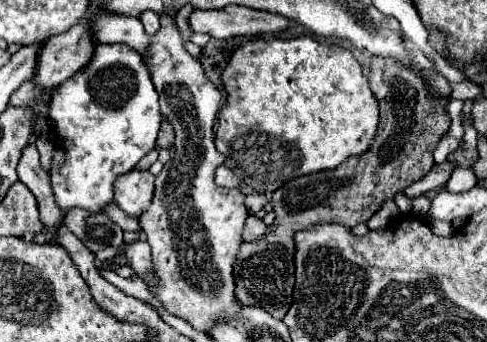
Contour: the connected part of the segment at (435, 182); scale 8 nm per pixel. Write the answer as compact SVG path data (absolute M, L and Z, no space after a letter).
M444 162L444 164L440 164L440 166L434 166L434 168L430 170L430 174L426 174L416 186L410 186L410 188L404 190L406 196L408 196L408 198L416 198L416 196L420 196L420 194L426 194L426 192L432 190L432 188L444 186L444 184L448 182L450 174L452 174L456 168L460 168L460 166L454 164L454 162Z

